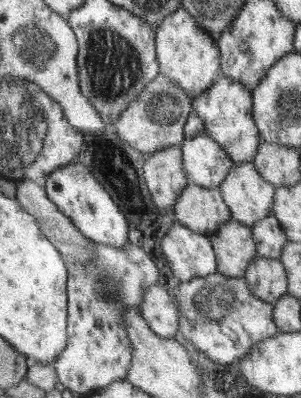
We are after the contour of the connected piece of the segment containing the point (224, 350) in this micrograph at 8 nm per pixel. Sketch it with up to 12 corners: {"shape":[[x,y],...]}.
{"shape":[[245,277],[180,282],[178,341],[238,365],[280,333]]}

